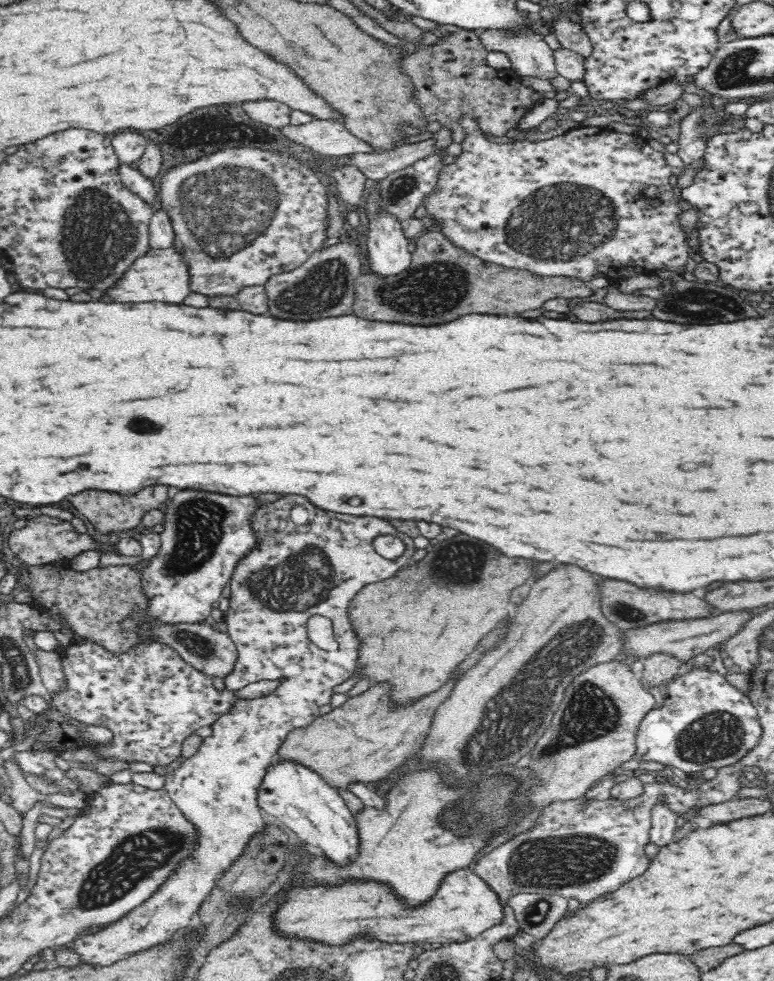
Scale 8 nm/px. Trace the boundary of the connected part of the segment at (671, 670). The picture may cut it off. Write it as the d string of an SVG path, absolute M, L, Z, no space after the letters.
M662 651L653 652L650 656L642 659L644 670L642 670L642 680L646 687L662 688L666 682L673 679L679 669L685 664L670 653Z

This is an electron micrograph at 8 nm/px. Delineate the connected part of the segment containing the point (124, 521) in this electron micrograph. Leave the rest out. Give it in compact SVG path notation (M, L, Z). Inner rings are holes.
M166 484L142 488L140 492L136 492L132 496L124 496L124 494L108 492L108 490L94 490L94 488L72 496L72 504L80 510L79 513L86 517L95 530L106 536L112 532L122 532L136 527L141 524L142 517L146 514L146 511L157 509L160 504L164 504L168 500L170 500L170 494L168 494Z

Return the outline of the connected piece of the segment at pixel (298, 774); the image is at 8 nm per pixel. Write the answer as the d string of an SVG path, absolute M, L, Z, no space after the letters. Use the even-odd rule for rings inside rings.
M275 757L270 762L258 792L258 804L270 816L282 820L286 828L296 832L302 844L327 854L332 860L348 860L348 856L356 852L356 823L344 799L320 773L300 761Z

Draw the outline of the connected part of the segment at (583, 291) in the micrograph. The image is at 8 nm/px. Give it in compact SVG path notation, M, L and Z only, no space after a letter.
M429 229L422 232L416 238L416 250L411 254L408 270L394 274L394 276L381 276L372 271L364 274L356 284L355 312L356 316L366 320L378 320L378 322L398 322L398 324L410 324L410 326L438 326L452 322L460 316L474 314L474 312L492 312L493 314L520 314L528 310L542 308L552 298L578 298L592 296L593 291L588 283L579 282L577 279L564 277L542 277L532 275L520 269L506 268L500 265L488 264L478 256L471 254L464 248L459 248L448 235L441 229Z

